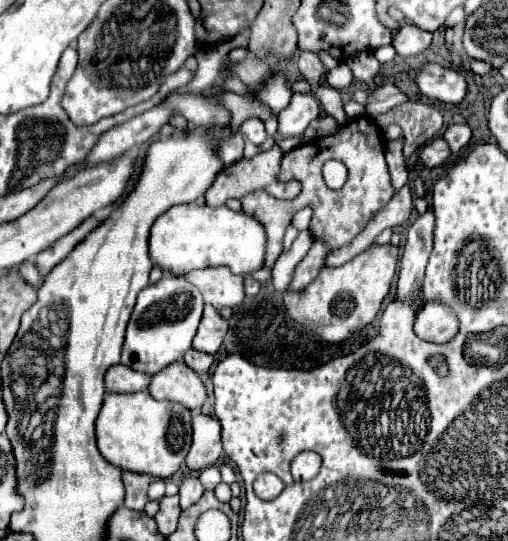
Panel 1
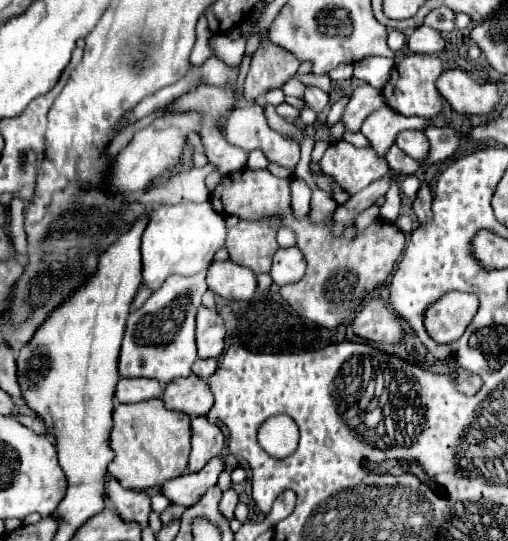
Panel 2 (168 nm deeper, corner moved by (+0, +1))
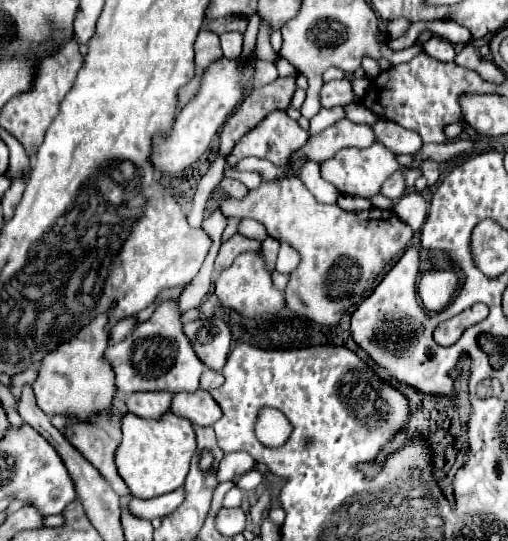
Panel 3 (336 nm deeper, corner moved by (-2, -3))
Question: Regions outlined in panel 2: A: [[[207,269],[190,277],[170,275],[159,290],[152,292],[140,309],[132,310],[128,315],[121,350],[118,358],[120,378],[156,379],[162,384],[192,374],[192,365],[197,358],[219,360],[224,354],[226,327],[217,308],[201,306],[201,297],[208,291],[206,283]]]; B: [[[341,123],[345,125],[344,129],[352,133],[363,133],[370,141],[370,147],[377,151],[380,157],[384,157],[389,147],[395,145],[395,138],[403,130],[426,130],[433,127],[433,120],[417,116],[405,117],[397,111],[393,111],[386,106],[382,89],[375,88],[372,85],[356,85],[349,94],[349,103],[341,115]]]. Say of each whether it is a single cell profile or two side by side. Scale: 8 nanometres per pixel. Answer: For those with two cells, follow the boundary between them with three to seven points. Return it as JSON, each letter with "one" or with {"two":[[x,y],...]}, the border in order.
{"A":{"two":[[200,305],[196,310],[194,330],[198,357]]},"B":{"two":[[385,106],[374,110],[363,121],[360,132]]}}

